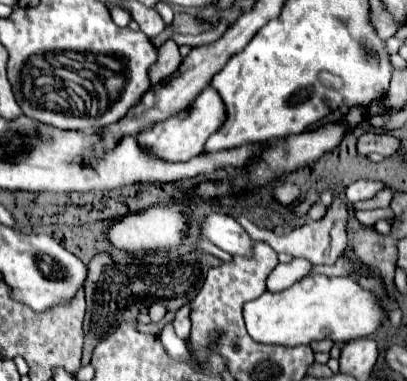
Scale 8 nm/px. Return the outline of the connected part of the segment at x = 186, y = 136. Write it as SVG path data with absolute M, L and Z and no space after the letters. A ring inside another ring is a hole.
M207 86L197 98L195 102L191 104L189 110L165 120L165 122L159 122L155 124L153 130L149 132L143 132L139 134L139 146L145 148L151 156L159 158L159 160L165 160L165 162L187 162L195 156L199 156L203 152L203 144L205 140L215 132L219 130L219 124L223 122L223 116L225 116L225 108L223 108L223 102L219 98L219 94Z

